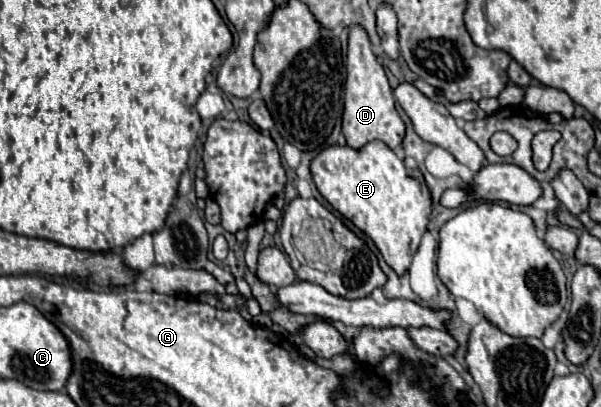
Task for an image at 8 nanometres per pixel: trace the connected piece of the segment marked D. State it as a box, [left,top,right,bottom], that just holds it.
[343,25,405,149]

